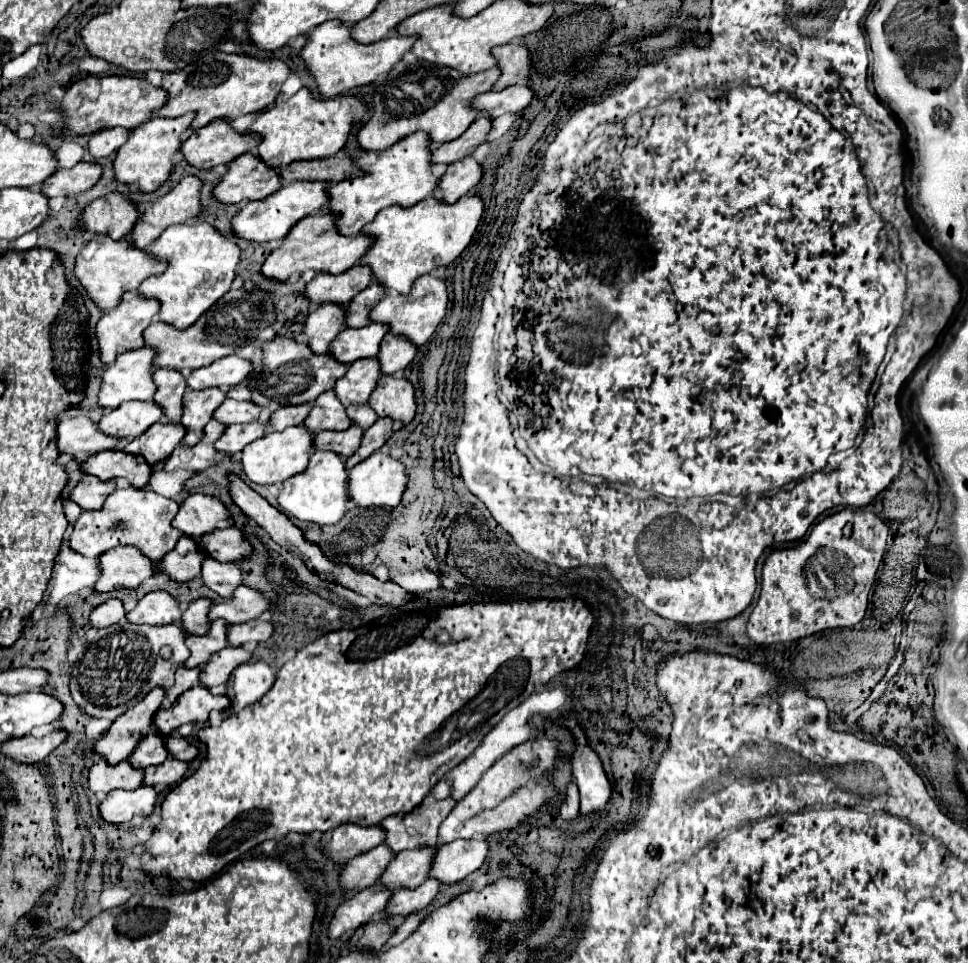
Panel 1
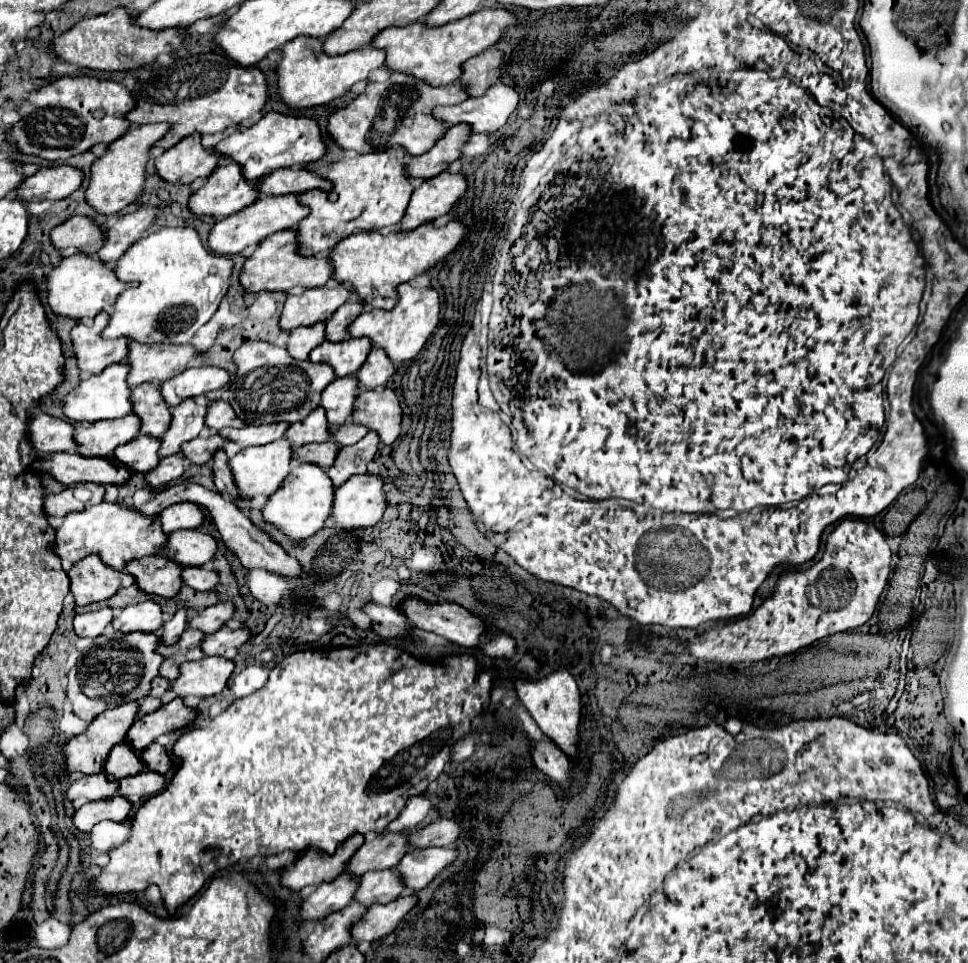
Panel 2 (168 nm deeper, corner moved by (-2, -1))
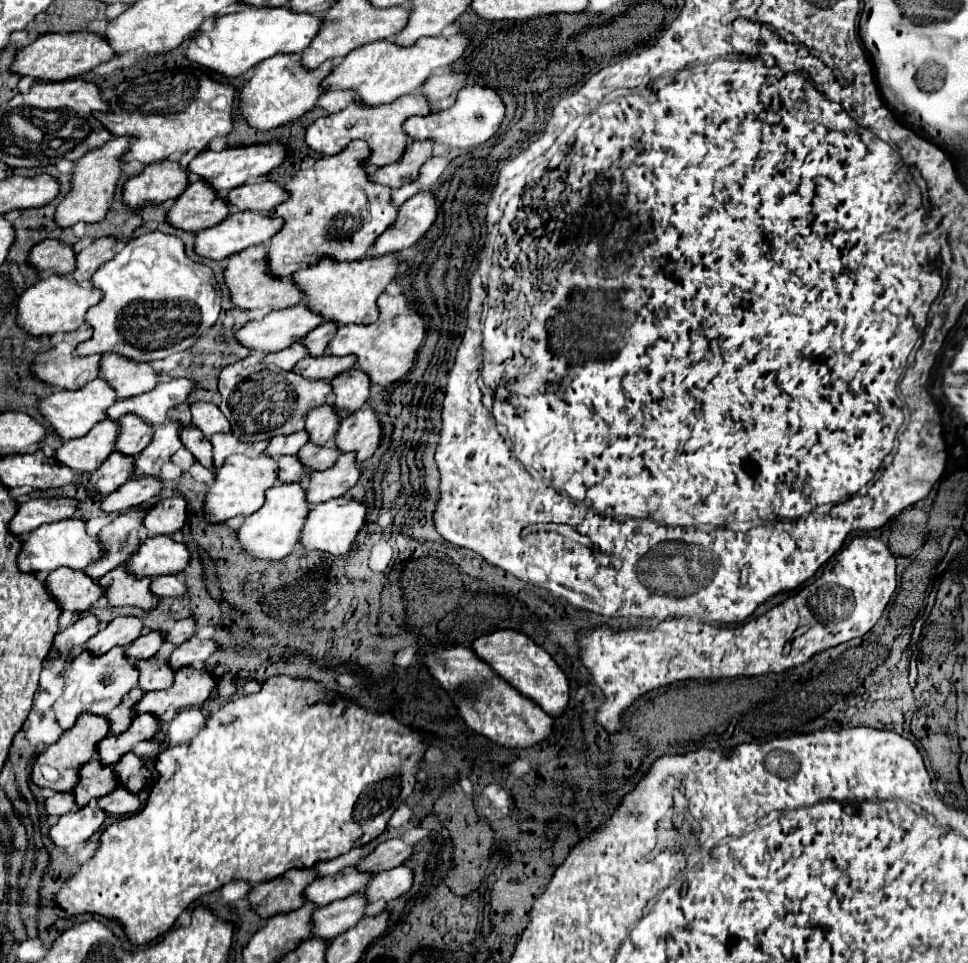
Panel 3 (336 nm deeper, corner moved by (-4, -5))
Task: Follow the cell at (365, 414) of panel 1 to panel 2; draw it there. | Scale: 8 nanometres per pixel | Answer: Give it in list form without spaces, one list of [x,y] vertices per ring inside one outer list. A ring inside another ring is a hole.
[[[344,423],[342,427],[330,427],[332,431],[332,439],[344,447],[344,445],[354,445],[356,441],[360,441],[366,435],[366,427],[362,427],[360,423]]]

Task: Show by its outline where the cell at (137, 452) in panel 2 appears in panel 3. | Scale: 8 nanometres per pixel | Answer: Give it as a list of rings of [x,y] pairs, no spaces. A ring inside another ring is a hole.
[[[112,453],[112,455],[102,463],[102,467],[98,467],[98,469],[90,475],[90,479],[88,479],[88,483],[86,483],[88,497],[108,495],[108,493],[116,491],[120,485],[124,485],[124,483],[130,479],[132,469],[134,469],[132,457],[120,455],[120,453]]]

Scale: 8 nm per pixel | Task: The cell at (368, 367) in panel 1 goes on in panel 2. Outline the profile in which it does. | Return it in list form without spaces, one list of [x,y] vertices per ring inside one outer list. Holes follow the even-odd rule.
[[[356,375],[338,377],[334,379],[326,391],[322,391],[320,405],[326,409],[326,417],[330,425],[342,425],[350,421],[350,415],[354,411],[354,399],[356,399],[358,379]]]

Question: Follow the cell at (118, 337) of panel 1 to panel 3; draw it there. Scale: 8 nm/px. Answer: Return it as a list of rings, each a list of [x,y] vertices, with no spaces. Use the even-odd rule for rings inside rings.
[[[88,325],[80,327],[78,331],[64,333],[58,337],[58,343],[38,355],[34,359],[32,375],[42,383],[56,387],[56,389],[80,389],[88,381],[98,377],[98,363],[100,355],[88,357],[74,357],[72,351],[78,343],[92,337],[92,329]]]

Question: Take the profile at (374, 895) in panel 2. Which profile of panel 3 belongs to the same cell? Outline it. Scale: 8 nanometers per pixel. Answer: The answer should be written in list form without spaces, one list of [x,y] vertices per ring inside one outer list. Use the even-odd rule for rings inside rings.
[[[350,895],[348,899],[340,899],[328,907],[320,907],[312,913],[312,927],[310,937],[324,939],[330,943],[340,933],[354,927],[362,917],[366,909],[366,899],[362,895]]]

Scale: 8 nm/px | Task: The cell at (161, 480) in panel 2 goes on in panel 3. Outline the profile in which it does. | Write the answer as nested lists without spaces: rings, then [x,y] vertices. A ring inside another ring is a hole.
[[[144,477],[138,481],[126,481],[114,493],[102,499],[100,509],[104,513],[122,513],[132,507],[150,503],[160,493],[160,481],[156,477]]]

